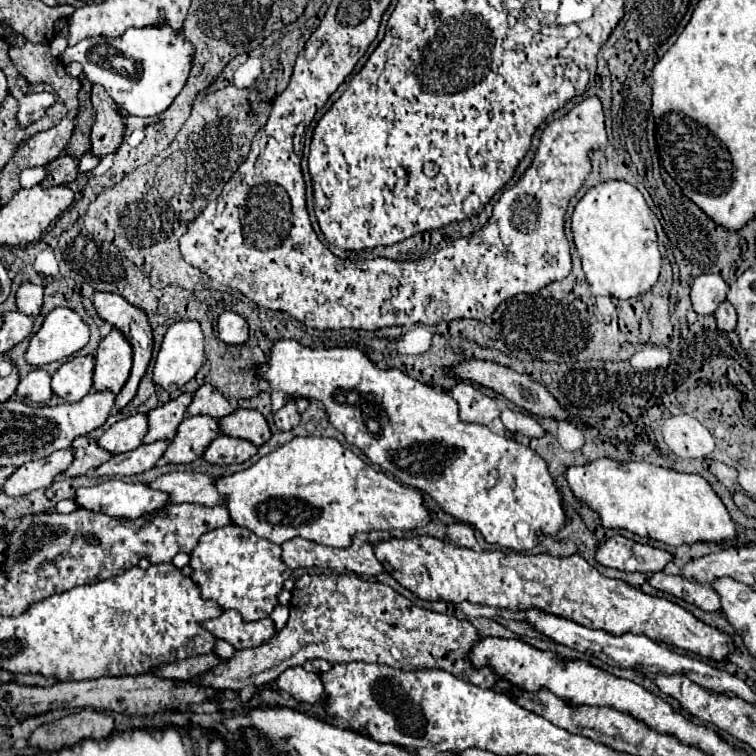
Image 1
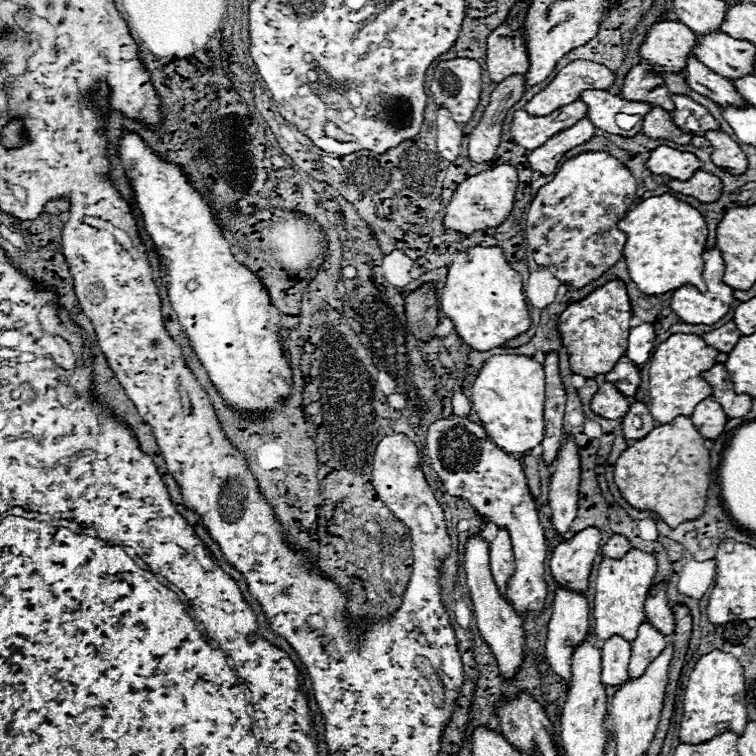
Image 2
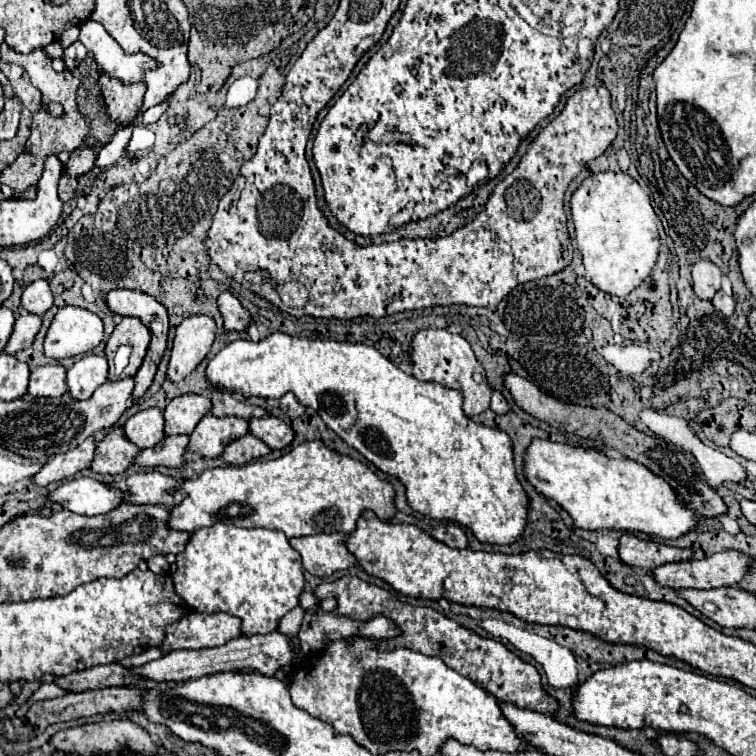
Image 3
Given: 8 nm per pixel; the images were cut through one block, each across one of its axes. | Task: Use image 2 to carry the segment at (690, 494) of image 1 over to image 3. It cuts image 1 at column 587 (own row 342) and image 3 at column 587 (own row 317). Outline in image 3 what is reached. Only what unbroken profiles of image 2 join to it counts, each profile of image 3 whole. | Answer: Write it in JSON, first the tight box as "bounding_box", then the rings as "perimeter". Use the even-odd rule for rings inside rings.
{"bounding_box":[522,438,696,538],"perimeter":[[[534,438],[524,452],[522,474],[536,492],[564,508],[584,530],[606,528],[678,538],[696,526],[696,514],[682,508],[676,492],[646,466],[628,458],[614,460],[594,448]]]}

